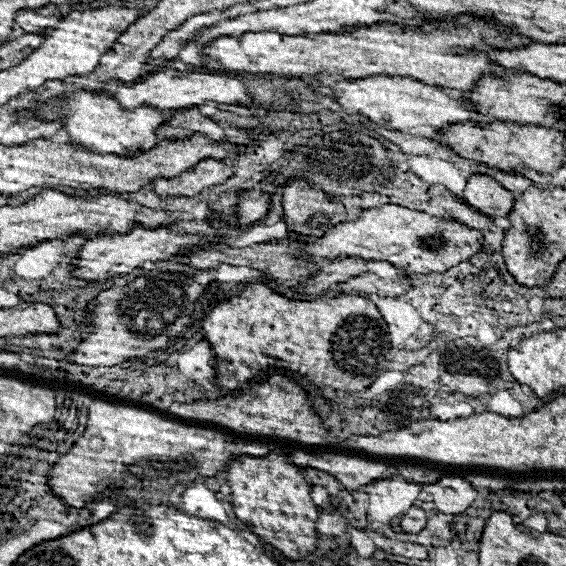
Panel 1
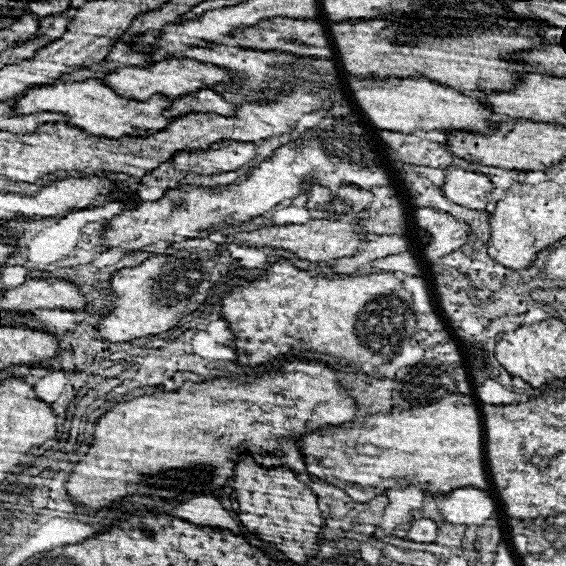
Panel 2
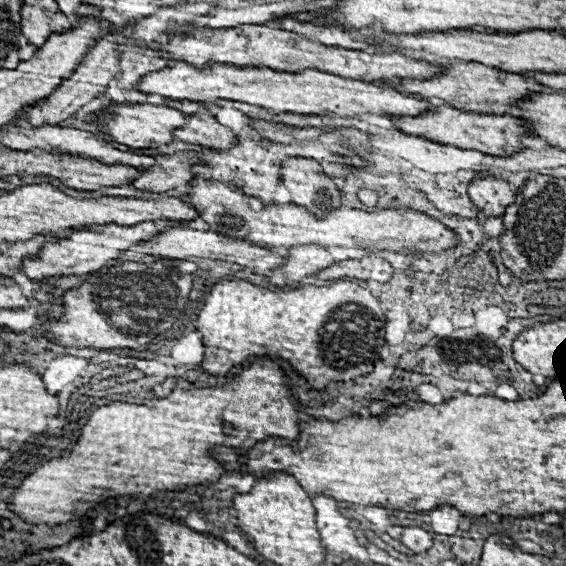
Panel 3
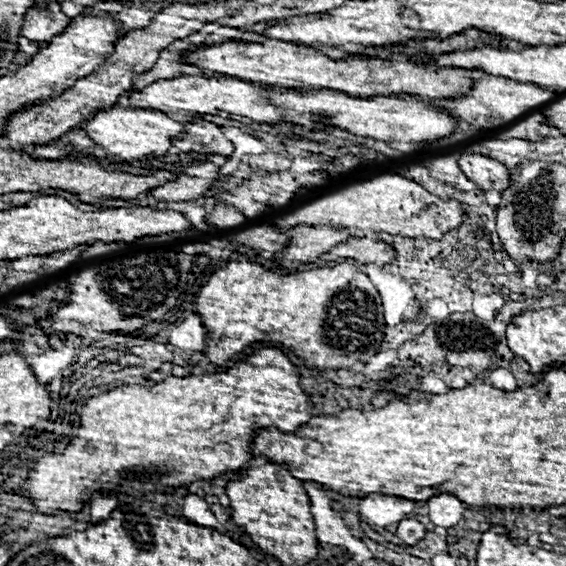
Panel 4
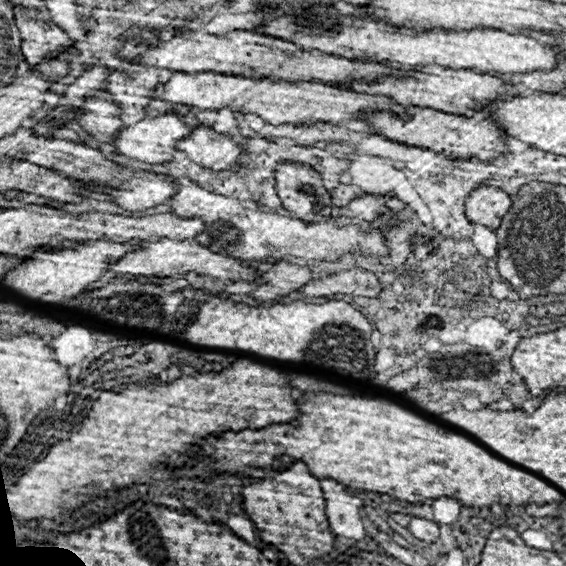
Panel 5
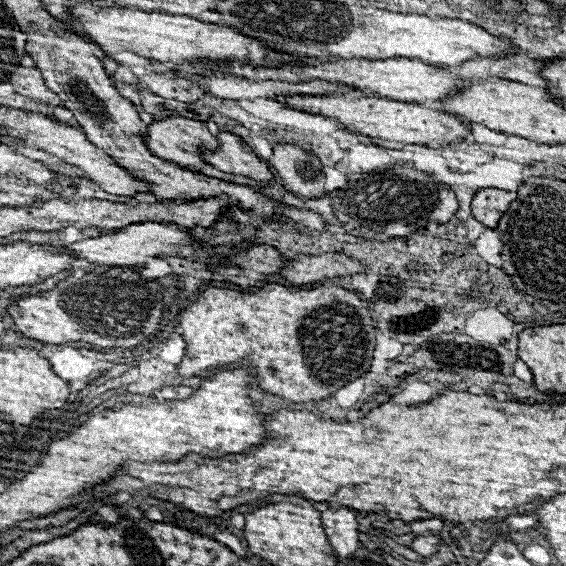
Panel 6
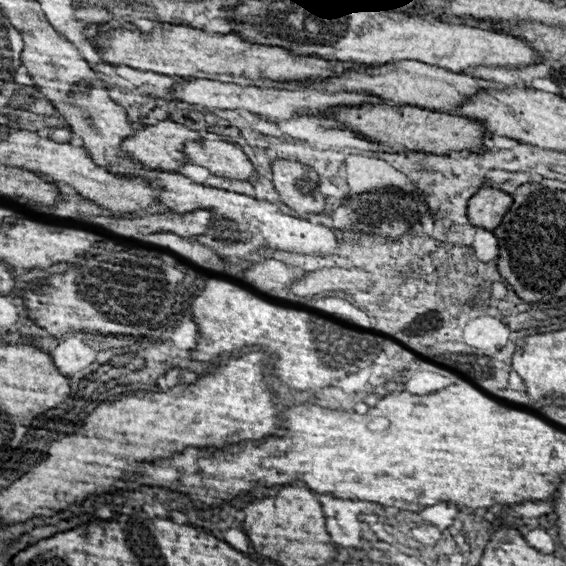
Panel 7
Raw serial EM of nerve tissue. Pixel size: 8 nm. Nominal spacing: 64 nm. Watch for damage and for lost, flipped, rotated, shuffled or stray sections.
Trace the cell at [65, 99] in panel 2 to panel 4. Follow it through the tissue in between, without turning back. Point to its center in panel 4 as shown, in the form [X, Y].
[138, 135]

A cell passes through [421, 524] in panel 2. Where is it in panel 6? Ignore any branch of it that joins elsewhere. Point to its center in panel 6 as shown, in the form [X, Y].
[427, 546]

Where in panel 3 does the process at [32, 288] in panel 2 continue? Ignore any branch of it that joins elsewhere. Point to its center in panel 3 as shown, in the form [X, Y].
[0, 294]

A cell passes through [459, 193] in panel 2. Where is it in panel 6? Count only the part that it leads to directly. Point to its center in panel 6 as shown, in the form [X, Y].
[489, 206]

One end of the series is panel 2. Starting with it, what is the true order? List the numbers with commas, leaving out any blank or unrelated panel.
2, 1, 4, 3, 5, 7, 6

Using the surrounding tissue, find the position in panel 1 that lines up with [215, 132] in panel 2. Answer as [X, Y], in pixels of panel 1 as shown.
[199, 148]

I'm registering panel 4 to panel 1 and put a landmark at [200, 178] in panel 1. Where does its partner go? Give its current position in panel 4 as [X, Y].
[207, 181]

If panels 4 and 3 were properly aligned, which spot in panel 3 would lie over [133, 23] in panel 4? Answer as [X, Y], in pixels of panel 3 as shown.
[130, 14]

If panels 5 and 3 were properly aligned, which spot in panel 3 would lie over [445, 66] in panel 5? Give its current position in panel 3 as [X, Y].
[447, 61]

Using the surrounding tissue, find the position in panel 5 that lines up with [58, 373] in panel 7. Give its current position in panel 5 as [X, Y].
[62, 361]

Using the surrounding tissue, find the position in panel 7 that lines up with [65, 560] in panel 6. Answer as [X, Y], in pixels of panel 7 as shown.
[67, 556]

